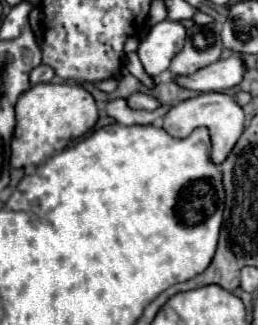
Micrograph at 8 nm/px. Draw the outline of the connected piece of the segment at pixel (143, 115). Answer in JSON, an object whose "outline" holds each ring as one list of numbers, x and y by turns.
{"outline":[[112,99,106,103,106,113,108,117,112,117,116,123,122,125,148,125,154,123,154,119,162,117,170,107,162,105,156,111,138,111,138,109,130,109,126,99]]}

